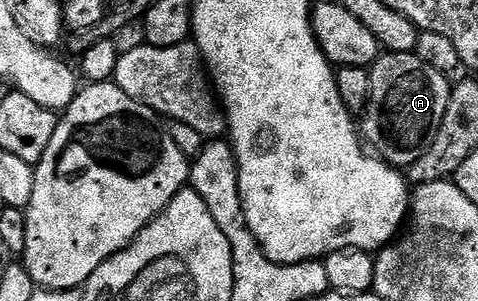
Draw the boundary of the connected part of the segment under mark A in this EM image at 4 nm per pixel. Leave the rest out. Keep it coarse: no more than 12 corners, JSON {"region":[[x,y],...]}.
{"region":[[415,53],[370,66],[360,136],[408,167],[432,147],[452,81]]}

